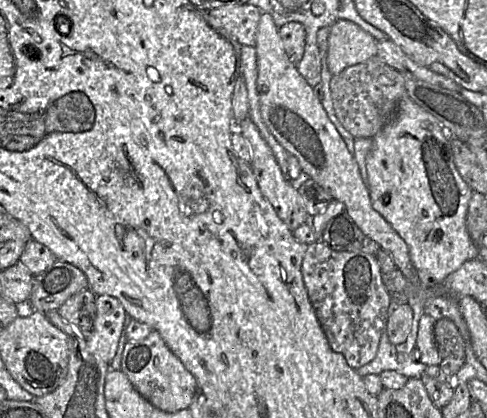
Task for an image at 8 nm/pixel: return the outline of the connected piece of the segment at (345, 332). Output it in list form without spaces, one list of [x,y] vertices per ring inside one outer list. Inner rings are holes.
[[[317,240],[307,245],[301,271],[308,297],[331,349],[342,354],[354,370],[370,363],[377,354],[391,303],[391,293],[383,282],[377,257],[364,252],[335,251]]]

